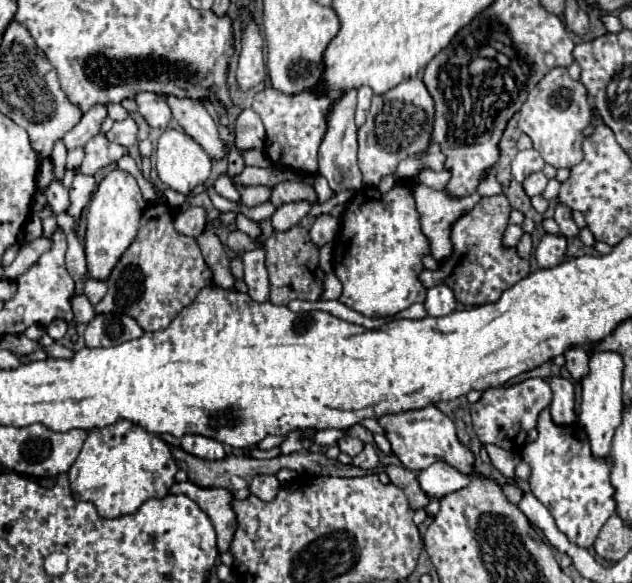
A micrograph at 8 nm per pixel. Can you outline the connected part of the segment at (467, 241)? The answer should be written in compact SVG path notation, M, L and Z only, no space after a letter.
M504 194L482 198L468 214L464 214L452 226L452 244L454 244L452 256L446 258L436 272L424 270L420 274L422 284L426 288L432 288L436 284L448 284L452 290L456 290L454 294L458 302L466 306L478 306L498 300L504 290L508 290L512 284L528 276L530 274L528 260L522 260L514 248L502 246L502 234L508 226L510 210L512 208Z

